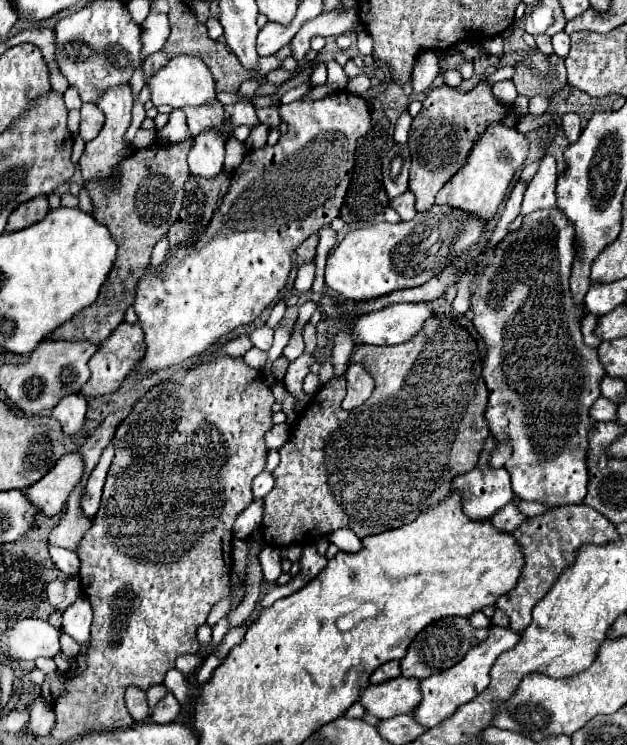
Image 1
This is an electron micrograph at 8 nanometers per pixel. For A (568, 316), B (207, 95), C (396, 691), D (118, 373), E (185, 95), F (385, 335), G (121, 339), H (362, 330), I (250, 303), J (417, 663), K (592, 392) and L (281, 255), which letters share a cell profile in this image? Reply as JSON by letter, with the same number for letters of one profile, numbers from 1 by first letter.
{"A":1,"B":2,"C":3,"D":4,"E":2,"F":5,"G":4,"H":5,"I":6,"J":7,"K":1,"L":6}

